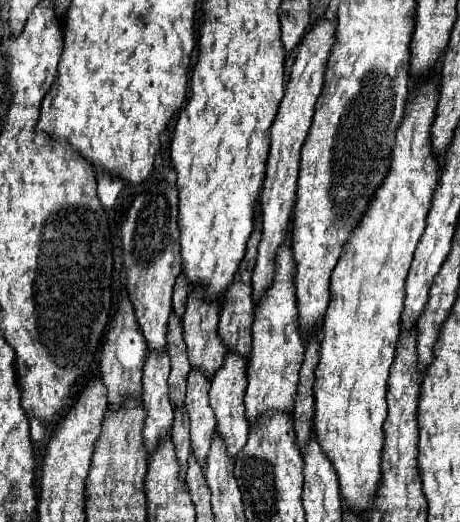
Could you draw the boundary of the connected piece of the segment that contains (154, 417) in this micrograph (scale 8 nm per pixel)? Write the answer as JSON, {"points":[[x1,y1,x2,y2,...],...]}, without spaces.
{"points":[[149,351,145,367,143,367,143,407,147,411,145,419,145,445,147,451,153,453,159,437,167,435,171,431,173,423,173,405,169,401,169,355,167,351,163,353,153,353]]}

